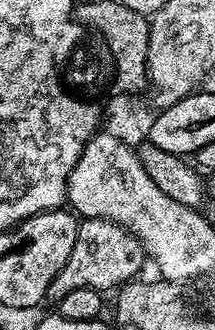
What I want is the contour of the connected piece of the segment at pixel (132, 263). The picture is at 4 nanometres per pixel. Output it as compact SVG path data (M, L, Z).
M82 218L77 224L77 236L71 249L71 257L67 257L67 265L63 265L59 273L55 273L55 281L51 281L49 286L48 298L53 301L62 299L67 293L71 293L71 289L112 292L136 280L144 263L147 263L145 247L127 229L106 219Z

